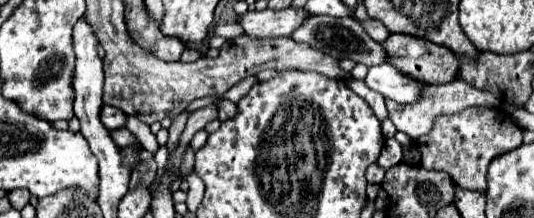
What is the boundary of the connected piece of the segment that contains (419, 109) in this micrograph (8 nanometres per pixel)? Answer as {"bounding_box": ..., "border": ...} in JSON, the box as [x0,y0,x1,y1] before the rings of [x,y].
{"bounding_box":[387,78,501,140],"border":[[[457,78],[455,82],[449,82],[449,84],[441,84],[441,86],[429,86],[427,90],[421,92],[419,100],[413,102],[413,104],[397,104],[397,102],[391,102],[387,100],[387,110],[389,110],[389,120],[395,124],[397,130],[405,132],[407,136],[411,136],[413,140],[427,134],[435,122],[435,118],[439,114],[455,114],[455,112],[461,112],[469,106],[489,106],[489,108],[499,108],[501,106],[501,100],[499,98],[493,98],[493,94],[485,94],[483,90],[477,90],[473,86],[467,86],[467,82],[463,82],[461,78]]]}

